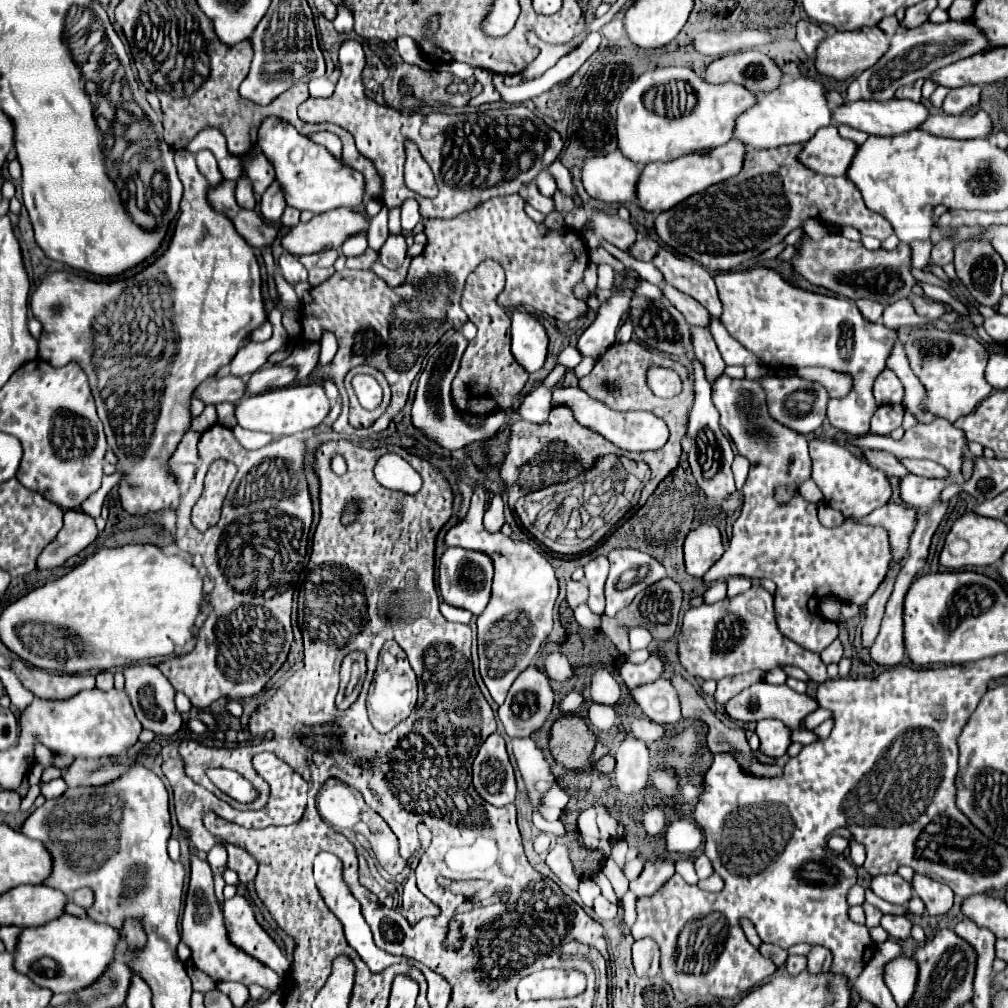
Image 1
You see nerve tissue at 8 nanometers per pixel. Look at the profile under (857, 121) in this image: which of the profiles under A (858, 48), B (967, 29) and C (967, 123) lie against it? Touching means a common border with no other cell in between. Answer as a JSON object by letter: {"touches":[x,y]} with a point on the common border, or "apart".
{"A":"apart","B":{"touches":[870,99]},"C":{"touches":[922,121]}}

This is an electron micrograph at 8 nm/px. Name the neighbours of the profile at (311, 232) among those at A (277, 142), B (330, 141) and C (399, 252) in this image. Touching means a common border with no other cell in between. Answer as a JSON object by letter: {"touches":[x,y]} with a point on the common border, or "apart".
{"A":{"touches":[334,209]},"B":"apart","C":"apart"}

